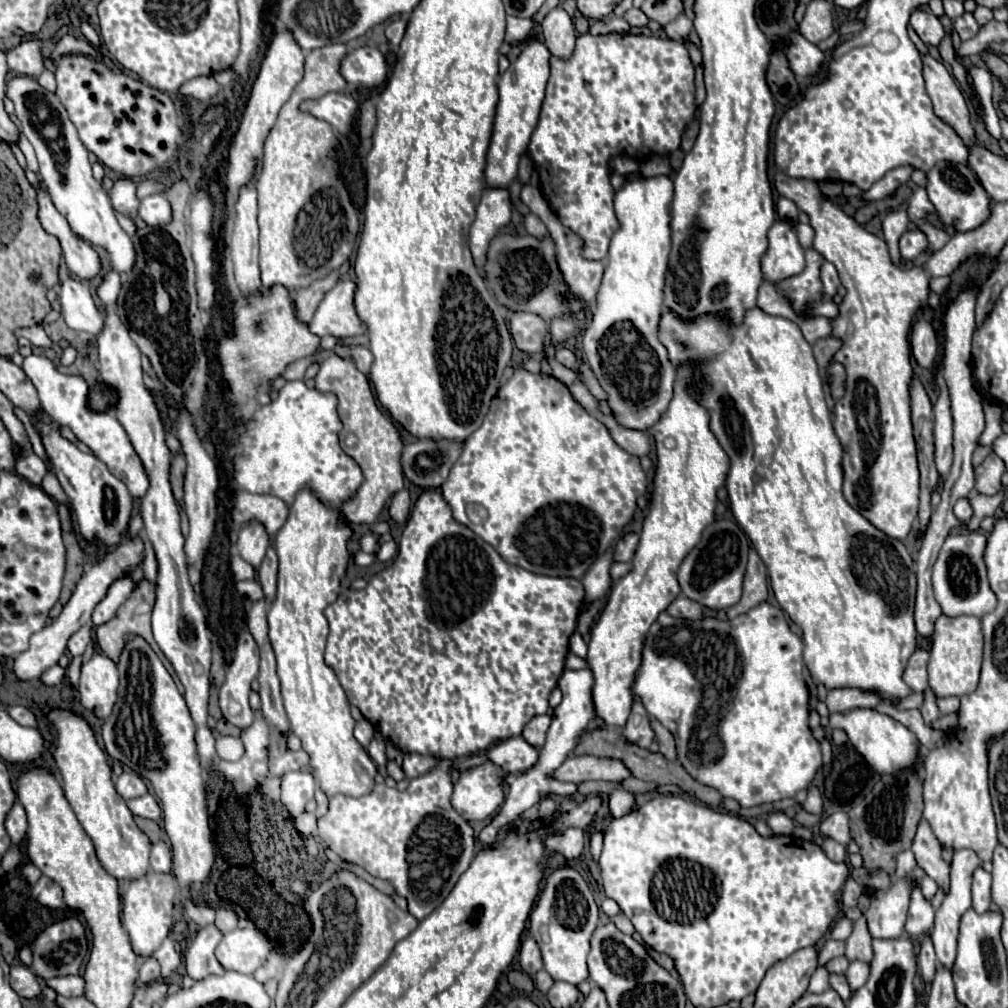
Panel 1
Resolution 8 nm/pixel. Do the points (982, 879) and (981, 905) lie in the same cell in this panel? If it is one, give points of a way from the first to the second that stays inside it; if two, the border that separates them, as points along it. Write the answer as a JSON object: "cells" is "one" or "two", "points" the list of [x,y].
{"cells":"one","points":[[982,890],[978,902]]}

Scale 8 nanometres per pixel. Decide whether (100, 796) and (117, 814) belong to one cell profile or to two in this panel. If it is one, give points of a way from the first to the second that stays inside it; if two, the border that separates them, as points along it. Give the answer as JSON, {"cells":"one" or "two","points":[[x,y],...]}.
{"cells":"one","points":[[110,798]]}

